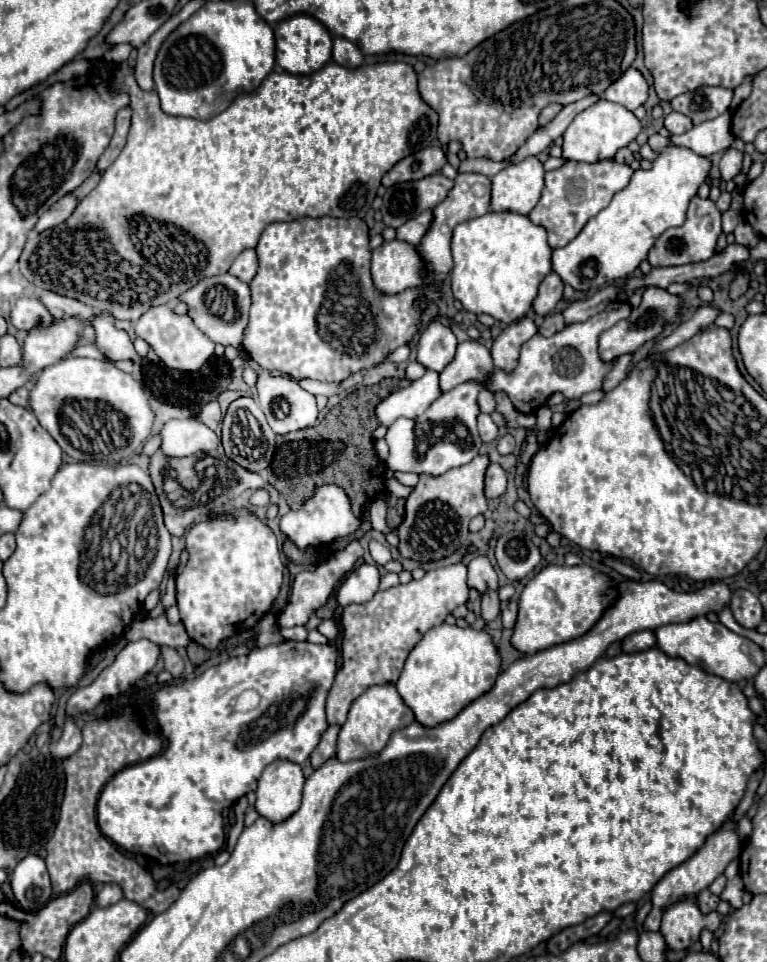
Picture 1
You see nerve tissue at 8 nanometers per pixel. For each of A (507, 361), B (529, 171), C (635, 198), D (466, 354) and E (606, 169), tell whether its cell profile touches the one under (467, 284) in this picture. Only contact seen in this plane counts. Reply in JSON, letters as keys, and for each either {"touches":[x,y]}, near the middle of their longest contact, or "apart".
{"A":{"touches":[515,321]},"B":{"touches":[510,211]},"C":{"touches":[551,260]},"D":"apart","E":{"touches":[543,227]}}

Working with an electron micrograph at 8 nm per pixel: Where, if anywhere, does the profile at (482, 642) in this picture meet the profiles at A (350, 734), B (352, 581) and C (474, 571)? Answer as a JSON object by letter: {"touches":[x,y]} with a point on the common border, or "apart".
{"A":{"touches":[404,701]},"B":"apart","C":"apart"}

